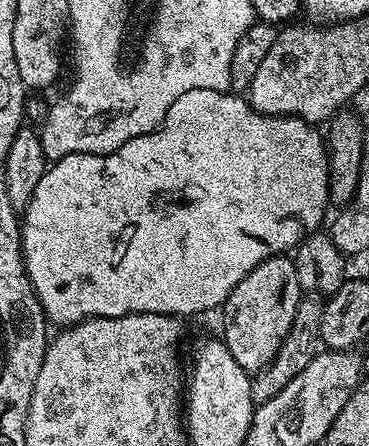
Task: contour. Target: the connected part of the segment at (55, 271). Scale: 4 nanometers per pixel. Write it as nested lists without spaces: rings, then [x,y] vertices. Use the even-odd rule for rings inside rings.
[[[191,89],[183,97],[175,100],[175,105],[167,109],[160,127],[151,133],[127,141],[106,155],[91,153],[71,153],[46,166],[31,201],[26,205],[21,224],[21,256],[25,259],[25,272],[39,297],[50,324],[58,323],[58,328],[72,327],[85,319],[106,319],[139,313],[156,315],[201,315],[212,307],[220,308],[229,298],[231,289],[255,269],[264,259],[272,255],[289,253],[306,235],[316,232],[321,222],[324,224],[325,207],[329,202],[329,157],[325,150],[323,135],[314,124],[298,119],[295,115],[263,115],[253,110],[248,98],[237,93],[222,93],[211,89]]]

